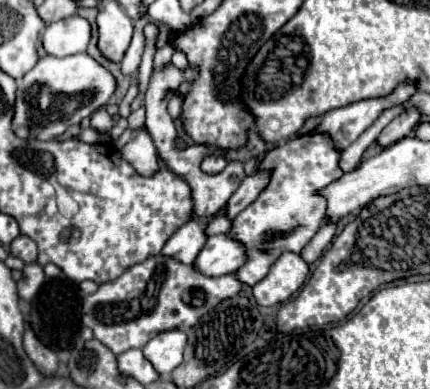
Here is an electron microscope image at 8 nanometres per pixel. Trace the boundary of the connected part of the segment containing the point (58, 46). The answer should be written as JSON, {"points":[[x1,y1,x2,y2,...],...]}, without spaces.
{"points":[[82,17,60,19,44,29,42,45,48,55,66,57,72,53,84,53,90,41,90,25]]}

